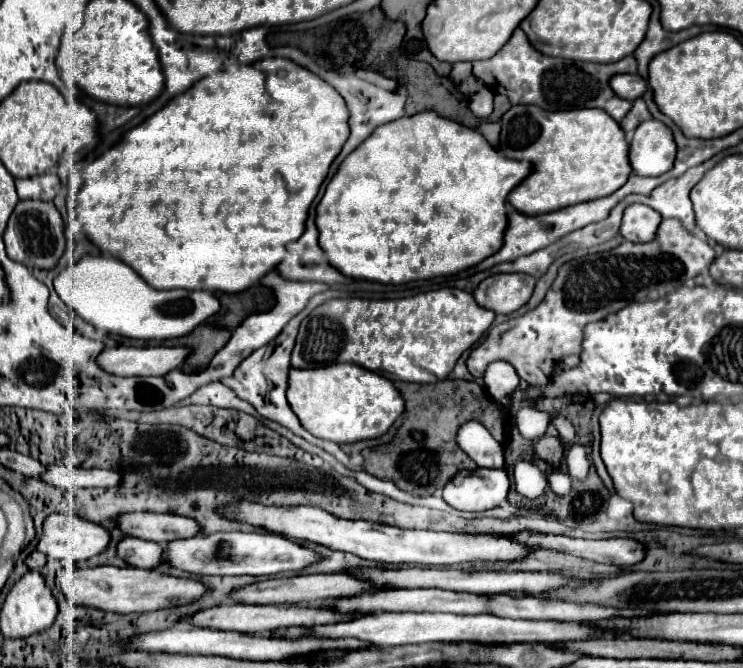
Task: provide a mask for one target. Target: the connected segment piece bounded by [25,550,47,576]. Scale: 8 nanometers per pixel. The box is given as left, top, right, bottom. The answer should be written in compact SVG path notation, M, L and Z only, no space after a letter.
M37 550L30 554L25 560L26 565L31 569L29 572L38 572L40 576L42 576L40 569L46 564L46 562L47 557Z

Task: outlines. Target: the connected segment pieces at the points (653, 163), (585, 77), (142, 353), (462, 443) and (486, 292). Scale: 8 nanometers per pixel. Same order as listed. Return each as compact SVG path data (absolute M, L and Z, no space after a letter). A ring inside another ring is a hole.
M646 120L636 128L634 138L630 142L630 150L628 150L628 160L630 160L634 174L638 174L638 176L660 176L672 168L674 156L676 156L676 144L672 142L672 132L662 122Z
M516 28L510 40L488 60L474 62L474 76L480 78L484 84L498 84L510 102L514 104L536 104L544 110L574 110L574 108L600 108L606 114L610 114L616 122L620 122L628 110L632 108L632 102L618 98L608 80L614 74L624 72L636 72L636 58L628 56L614 64L592 64L592 62L570 62L570 60L556 60L550 56L540 54L534 50L526 38L526 34ZM572 96L590 96L590 98L572 98Z
M114 346L104 348L94 360L102 370L114 376L164 376L178 368L188 354L188 348Z
M468 422L458 430L458 446L480 468L504 468L504 448L480 422Z
M492 274L478 284L474 298L494 314L512 314L530 300L534 284L536 278L528 274Z

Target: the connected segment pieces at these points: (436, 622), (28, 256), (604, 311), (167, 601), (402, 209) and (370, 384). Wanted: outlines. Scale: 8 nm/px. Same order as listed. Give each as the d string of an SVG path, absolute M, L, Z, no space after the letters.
M380 612L358 616L348 622L336 624L318 624L312 628L304 626L288 626L272 632L274 638L296 639L300 636L314 638L354 637L364 642L372 642L376 646L402 646L402 644L422 644L422 642L488 642L488 644L504 644L504 642L568 642L568 640L584 640L584 638L600 638L602 634L588 634L584 626L576 622L556 622L556 620L512 620L498 618L494 614L430 614L430 612Z
M22 200L16 204L12 218L8 220L6 232L4 232L4 244L6 254L10 260L20 262L30 268L54 268L62 254L66 252L66 236L64 236L64 222L60 218L60 212L52 202L40 202L40 200Z
M666 220L666 224L660 224L658 236L652 242L638 242L638 244L622 242L618 248L612 248L608 252L570 260L560 268L548 294L534 310L526 312L524 316L512 318L510 322L498 324L488 332L486 340L476 350L472 350L470 358L466 360L468 370L472 376L482 378L490 362L506 360L516 368L516 372L522 380L526 380L528 384L544 386L552 378L556 358L564 358L568 354L582 352L582 334L584 334L582 330L586 324L602 320L608 314L614 314L632 302L646 302L646 300L656 300L656 298L666 296L668 290L672 292L672 290L680 288L686 280L696 278L704 268L708 268L712 264L712 260L714 260L714 250L710 248L710 244L706 240L694 238L678 220Z
M66 564L56 574L56 584L60 592L74 606L88 606L116 614L130 612L150 612L158 608L170 608L174 604L184 604L200 598L206 592L206 586L198 580L174 578L168 574L158 574L154 570L142 570L134 566L96 566L96 568L78 568L74 564Z
M432 110L398 118L396 122L388 122L384 126L378 126L378 130L372 132L368 136L368 140L364 140L340 164L336 176L326 186L326 194L316 208L316 228L320 232L320 248L324 250L326 260L340 274L354 278L354 280L362 278L362 280L380 282L380 284L406 284L406 282L414 282L414 280L428 280L428 278L436 278L436 276L458 274L462 270L468 270L470 266L476 266L478 262L482 262L484 258L488 258L500 250L504 230L506 230L506 196L510 194L510 190L514 186L518 186L524 180L524 176L528 172L530 172L528 162L516 162L516 160L504 158L502 154L492 150L492 146L484 140L482 134L478 134L472 128L460 126L448 118L442 118Z
M332 364L316 370L290 370L288 402L302 426L336 444L352 444L368 438L380 438L404 412L404 398L396 386L358 364Z

